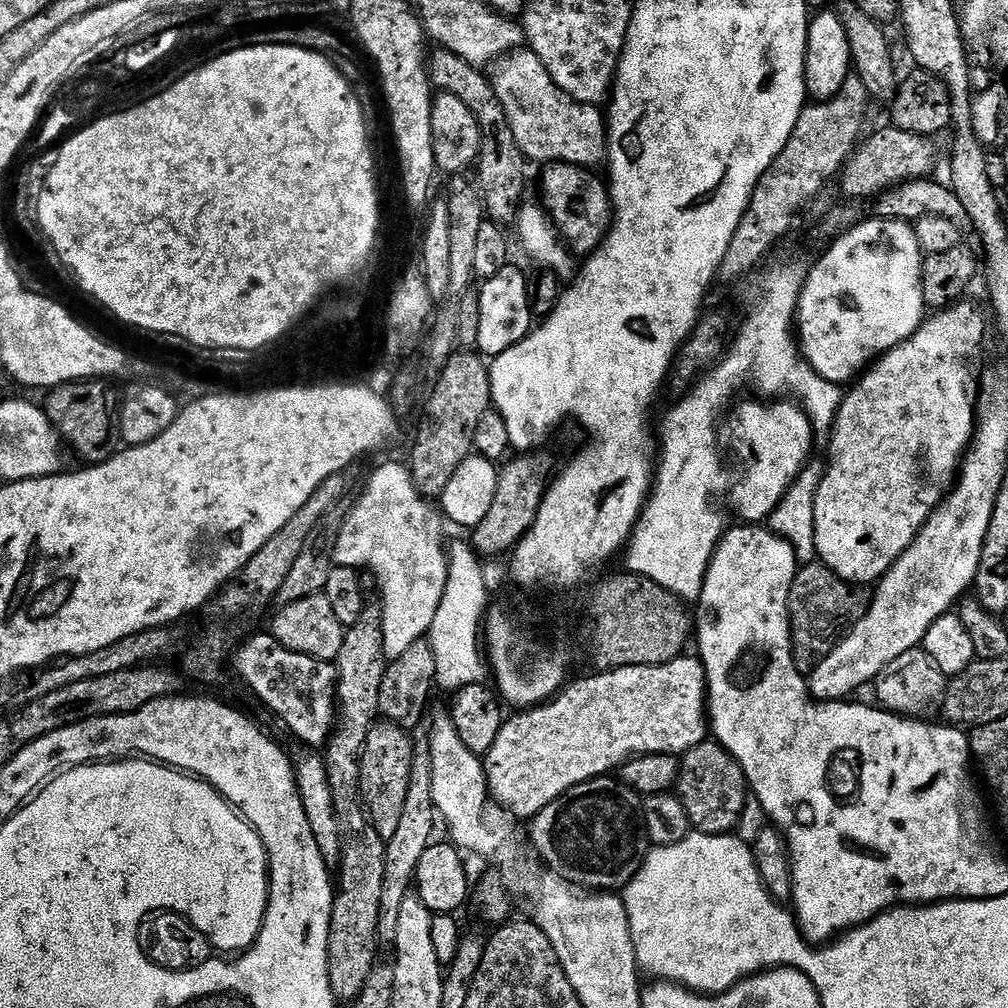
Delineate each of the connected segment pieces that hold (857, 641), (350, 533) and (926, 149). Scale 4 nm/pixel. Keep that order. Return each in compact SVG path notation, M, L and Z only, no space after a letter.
M953 487L948 492L948 497L937 508L935 505L931 509L928 521L924 523L914 542L875 585L876 593L871 593L868 613L852 625L844 639L836 645L836 649L810 673L808 690L813 701L847 701L851 697L848 696L851 692L858 691L863 684L871 685L880 675L880 671L890 666L890 662L894 662L894 658L923 645L926 630L934 626L939 616L949 615L957 601L967 593L964 591L975 585L978 566L982 559L982 546L990 530L990 518L994 514L995 505L994 497L984 496L984 492L980 492L980 496L976 496L976 492L972 492L972 496L960 496L960 491Z
M384 464L381 466L380 469L377 470L376 473L373 474L372 481L370 481L368 484L368 493L366 493L365 496L362 497L361 500L357 502L356 506L352 510L352 513L350 513L349 516L345 518L344 525L341 526L340 533L338 533L336 536L336 560L335 560L335 563L337 565L347 566L350 568L355 568L357 570L365 570L364 568L369 568L369 570L372 571L374 575L376 575L376 580L378 583L380 583L380 592L382 595L384 595L384 596L380 595L382 597L382 603L383 603L383 607L384 607L384 621L382 622L382 634L385 635L385 642L390 642L390 646L392 646L392 640L394 640L394 648L402 648L402 650L410 650L410 646L414 646L414 642L418 642L419 640L425 639L425 637L427 637L429 635L429 633L431 633L432 623L434 622L435 615L438 612L439 604L443 600L443 594L444 594L444 591L446 590L446 586L447 586L450 560L448 560L447 554L444 553L444 524L446 525L446 520L445 520L445 517L442 515L441 509L439 507L437 507L437 505L435 508L435 506L432 504L435 504L435 503L433 503L433 501L431 499L429 499L429 497L424 496L423 493L420 492L420 489L416 487L416 484L413 480L412 473L411 473L411 471L409 471L409 469L407 467L405 467L405 465L403 468L403 466L400 464Z
M887 126L887 128L882 128L878 131L876 131L867 141L867 138L853 151L852 156L849 157L848 162L846 162L843 170L842 170L842 190L843 192L850 198L850 200L858 200L858 199L854 199L854 198L870 198L872 197L874 194L882 191L885 189L885 191L887 191L892 185L901 183L901 182L908 182L911 180L924 180L933 176L932 175L939 162L940 162L940 156L938 154L938 150L935 146L935 144L933 142L935 142L931 137L928 137L927 135L923 135L923 134L916 134L916 133L912 133L910 131L904 131L902 129L898 129L895 128L893 126Z

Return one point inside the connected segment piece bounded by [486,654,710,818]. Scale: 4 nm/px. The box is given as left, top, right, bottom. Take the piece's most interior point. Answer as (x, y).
(586, 729)

